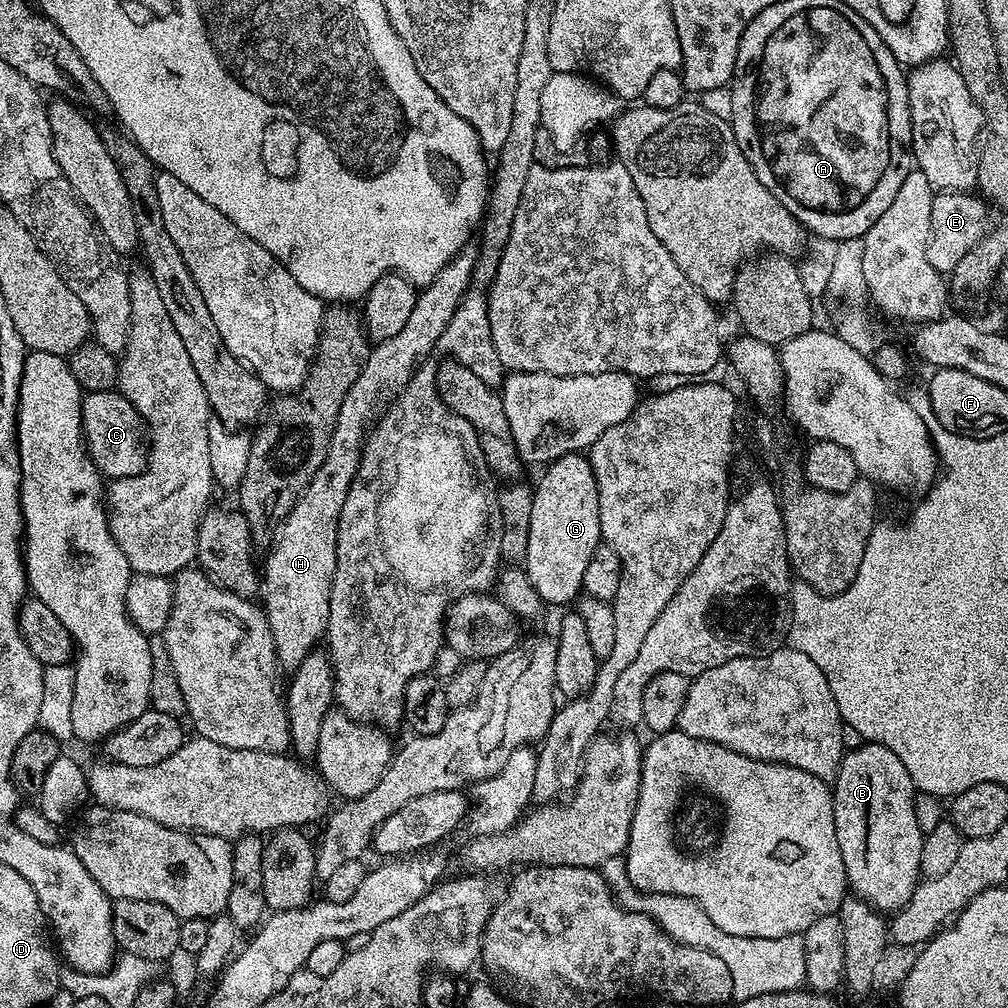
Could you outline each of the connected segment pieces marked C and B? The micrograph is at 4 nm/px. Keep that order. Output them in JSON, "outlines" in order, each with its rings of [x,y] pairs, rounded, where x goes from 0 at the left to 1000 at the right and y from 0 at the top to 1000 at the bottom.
{"outlines":[[[[118,387],[86,390],[81,396],[81,419],[87,450],[95,459],[100,473],[112,477],[143,468],[149,447],[149,440],[145,436],[145,422],[135,404]]],[[[860,736],[852,740],[854,742],[846,746],[845,743],[838,745],[829,773],[824,779],[831,843],[835,843],[835,859],[839,863],[841,881],[870,904],[883,907],[897,901],[915,873],[913,860],[919,826],[911,819],[911,812],[907,812],[911,783],[905,778],[903,768],[899,768],[899,760],[895,760],[887,744]]]]}

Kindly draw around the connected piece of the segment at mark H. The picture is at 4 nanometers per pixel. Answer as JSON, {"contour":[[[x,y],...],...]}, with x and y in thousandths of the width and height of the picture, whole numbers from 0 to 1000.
{"contour":[[[461,244],[427,281],[420,283],[419,289],[413,295],[413,303],[407,311],[403,323],[391,331],[391,335],[383,335],[368,342],[361,366],[351,375],[351,383],[343,387],[339,395],[339,407],[335,411],[335,419],[331,423],[331,431],[327,435],[327,442],[323,446],[323,454],[319,462],[315,462],[315,470],[304,482],[298,497],[286,507],[286,513],[278,517],[269,533],[270,545],[266,548],[266,557],[260,560],[260,602],[268,617],[268,629],[272,629],[274,653],[286,665],[293,665],[309,647],[314,646],[313,639],[322,634],[327,613],[327,585],[331,577],[333,564],[333,531],[335,530],[335,514],[339,510],[339,502],[343,498],[343,490],[353,473],[357,461],[357,449],[361,447],[361,438],[367,426],[381,412],[387,398],[400,389],[401,384],[409,378],[413,366],[418,364],[421,352],[432,346],[435,335],[438,335],[438,327],[450,313],[450,308],[458,300],[468,282],[468,269],[472,266],[473,247]]]}

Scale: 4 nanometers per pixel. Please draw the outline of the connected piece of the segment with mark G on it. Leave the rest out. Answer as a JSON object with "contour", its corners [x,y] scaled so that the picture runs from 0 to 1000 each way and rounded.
{"contour":[[[573,448],[555,452],[539,468],[540,473],[530,480],[526,538],[522,542],[518,564],[541,600],[566,600],[576,590],[577,569],[581,569],[581,561],[597,538],[593,514],[593,478],[589,474],[586,455]]]}

